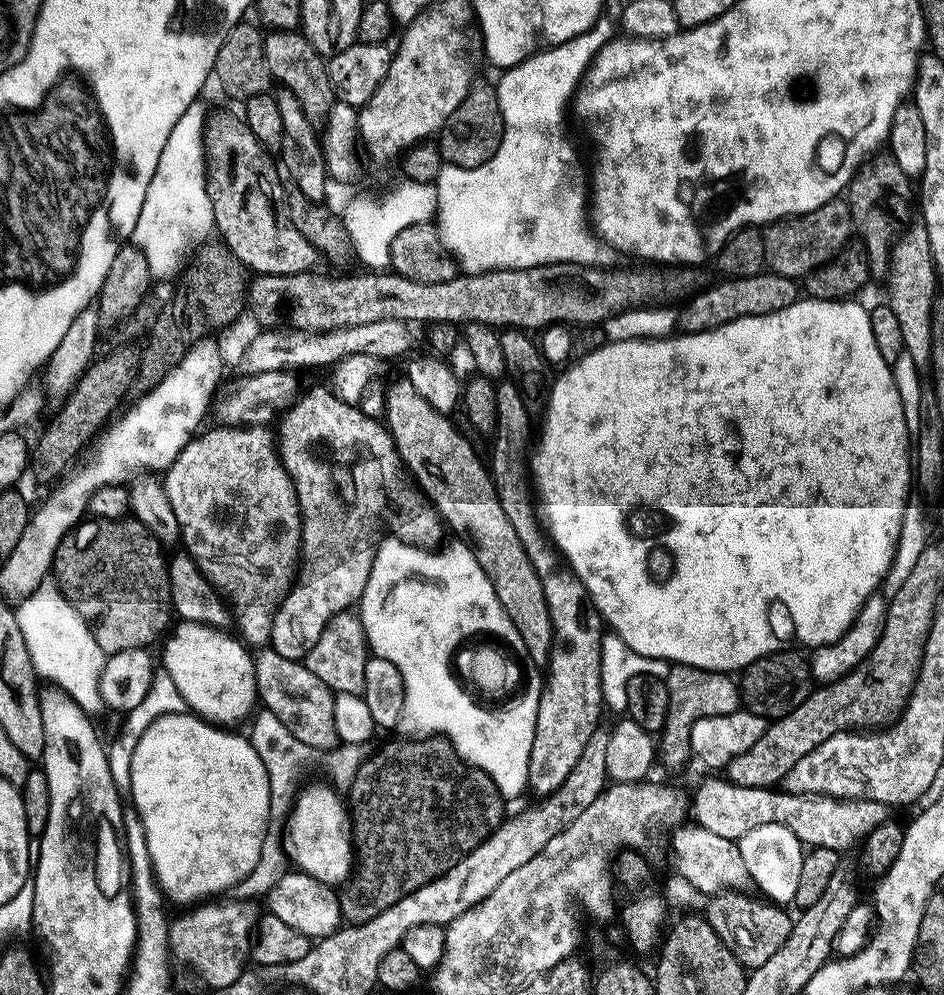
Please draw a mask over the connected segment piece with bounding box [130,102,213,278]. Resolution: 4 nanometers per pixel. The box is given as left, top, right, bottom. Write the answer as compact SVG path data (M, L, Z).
M203 102L192 104L184 111L182 118L178 118L170 130L170 138L166 138L154 178L150 178L150 186L146 186L142 214L138 214L130 240L146 254L153 277L170 275L180 264L179 252L183 250L184 243L203 224L213 223L206 175L207 120L208 108Z

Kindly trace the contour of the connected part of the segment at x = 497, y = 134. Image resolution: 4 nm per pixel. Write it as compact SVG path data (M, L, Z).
M477 78L472 81L466 98L458 102L458 110L446 118L438 133L440 158L445 165L454 168L477 168L496 153L500 139L504 136L504 119L498 102L496 84Z

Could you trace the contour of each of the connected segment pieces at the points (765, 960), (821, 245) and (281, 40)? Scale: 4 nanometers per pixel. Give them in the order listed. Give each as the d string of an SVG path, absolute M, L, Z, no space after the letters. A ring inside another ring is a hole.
M723 890L711 893L707 897L708 909L702 912L705 920L714 926L714 934L726 942L730 954L738 958L738 962L744 965L745 969L763 969L782 950L782 942L790 938L792 933L793 917L787 916L781 905L773 904L767 898L759 895L747 896L749 893L744 890Z
M837 198L818 206L809 212L797 216L783 216L781 220L773 220L762 232L764 238L764 262L771 271L779 276L803 278L809 276L813 270L828 264L838 253L845 251L848 239L853 239L852 215L848 209L847 199Z
M280 29L265 31L264 57L273 81L280 88L290 90L290 94L294 94L294 98L298 98L298 102L309 120L319 121L332 107L334 97L328 81L325 57L316 53L314 46L306 39L303 31L287 32Z

